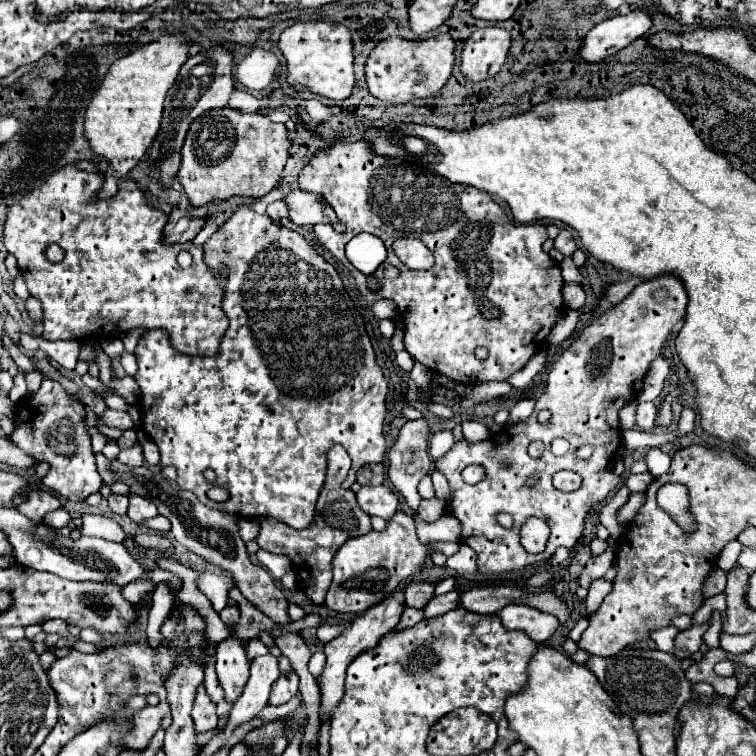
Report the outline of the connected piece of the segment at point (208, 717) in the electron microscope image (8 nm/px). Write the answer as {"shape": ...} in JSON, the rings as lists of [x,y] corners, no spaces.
{"shape":[[[204,685],[198,687],[198,693],[196,693],[194,707],[192,707],[192,713],[190,713],[190,715],[192,715],[192,719],[194,719],[194,725],[196,725],[196,731],[198,731],[198,733],[212,731],[212,729],[216,729],[216,725],[218,725],[216,705],[208,699]]]}

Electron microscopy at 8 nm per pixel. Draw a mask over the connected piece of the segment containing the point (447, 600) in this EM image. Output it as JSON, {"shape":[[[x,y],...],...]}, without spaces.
{"shape":[[[450,591],[450,593],[444,593],[444,595],[438,595],[438,597],[432,597],[424,607],[424,619],[430,619],[430,617],[438,617],[438,615],[444,615],[452,609],[456,609],[456,591]]]}

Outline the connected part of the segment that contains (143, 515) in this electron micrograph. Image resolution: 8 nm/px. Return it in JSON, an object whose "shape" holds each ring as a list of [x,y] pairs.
{"shape":[[[130,493],[130,507],[128,507],[128,517],[134,521],[134,523],[144,523],[146,519],[152,519],[158,515],[158,509],[156,505],[150,501],[150,499],[144,499],[144,497],[138,497],[136,493]]]}

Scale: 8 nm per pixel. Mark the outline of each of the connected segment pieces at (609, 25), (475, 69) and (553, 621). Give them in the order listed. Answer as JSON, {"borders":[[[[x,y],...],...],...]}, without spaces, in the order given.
{"borders":[[[[630,11],[628,15],[616,15],[612,19],[596,25],[582,39],[582,47],[578,49],[578,59],[584,63],[598,63],[606,57],[618,53],[634,39],[642,37],[652,27],[652,19],[648,11]]],[[[500,27],[476,29],[462,47],[460,73],[470,81],[494,77],[506,61],[510,49],[510,33]]],[[[508,605],[498,611],[498,617],[506,629],[520,629],[536,643],[548,641],[560,625],[554,615],[542,613],[530,605]]]]}

